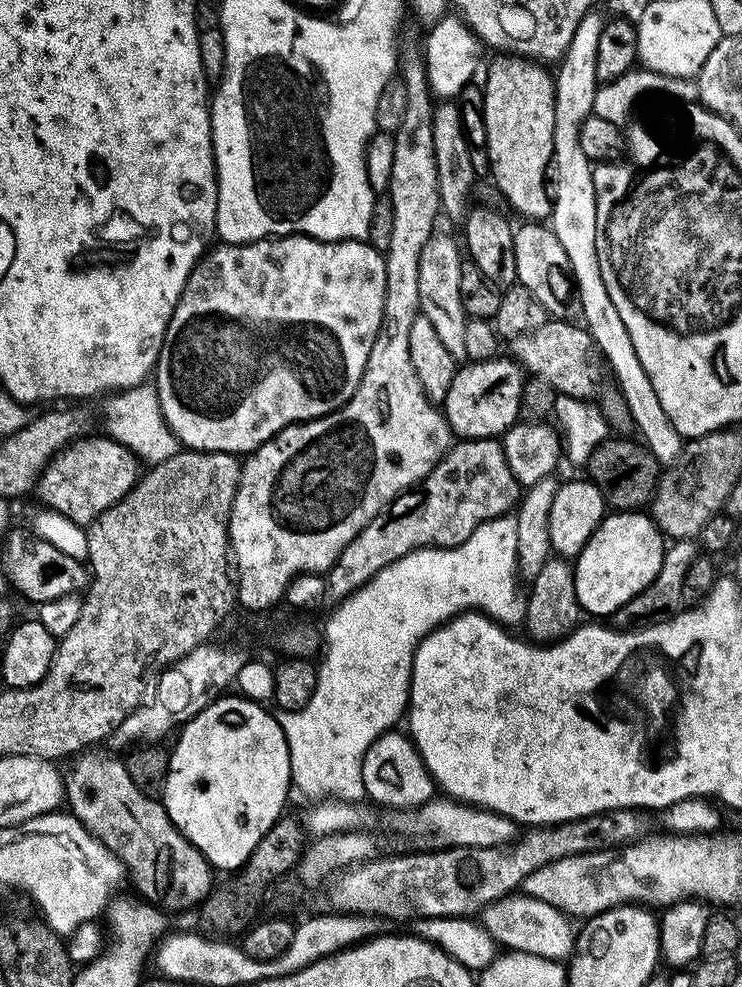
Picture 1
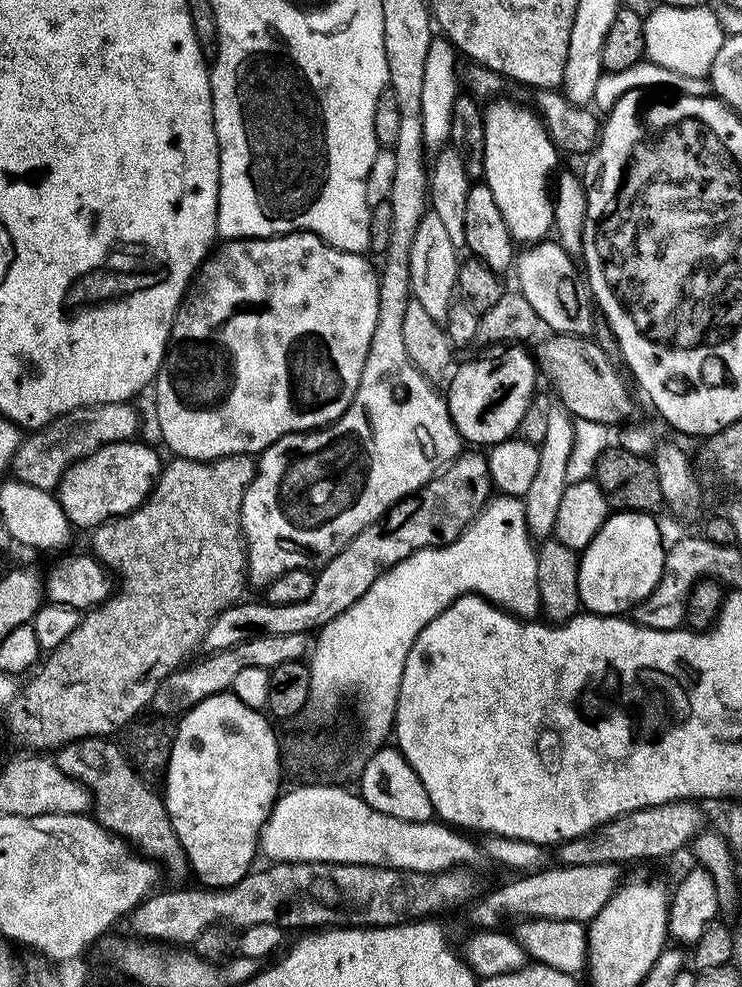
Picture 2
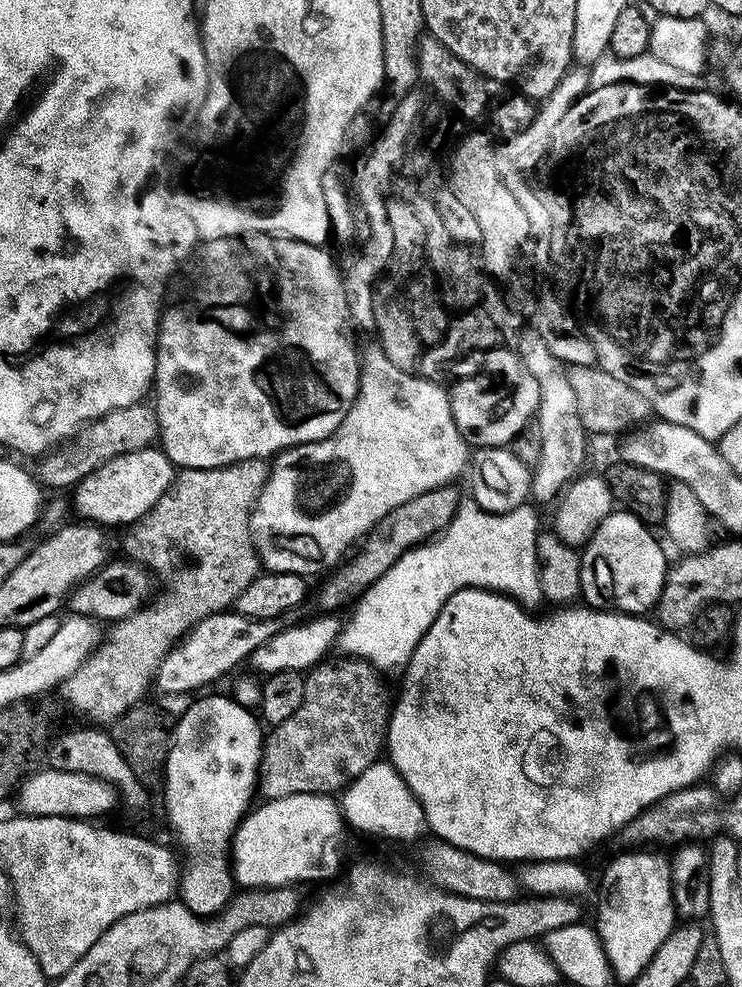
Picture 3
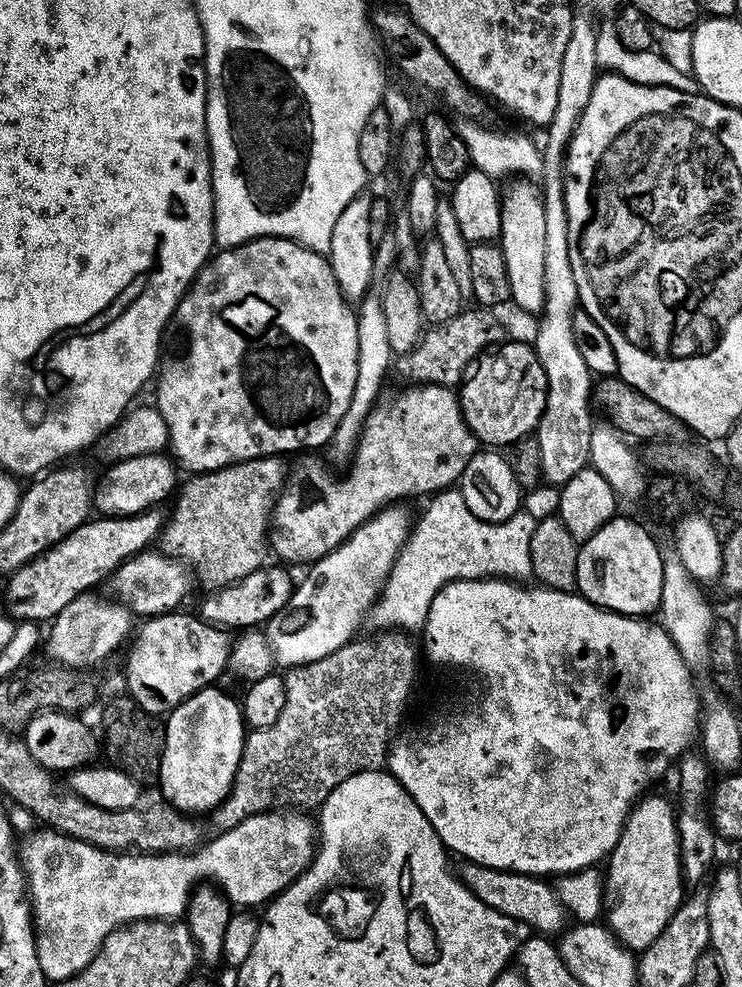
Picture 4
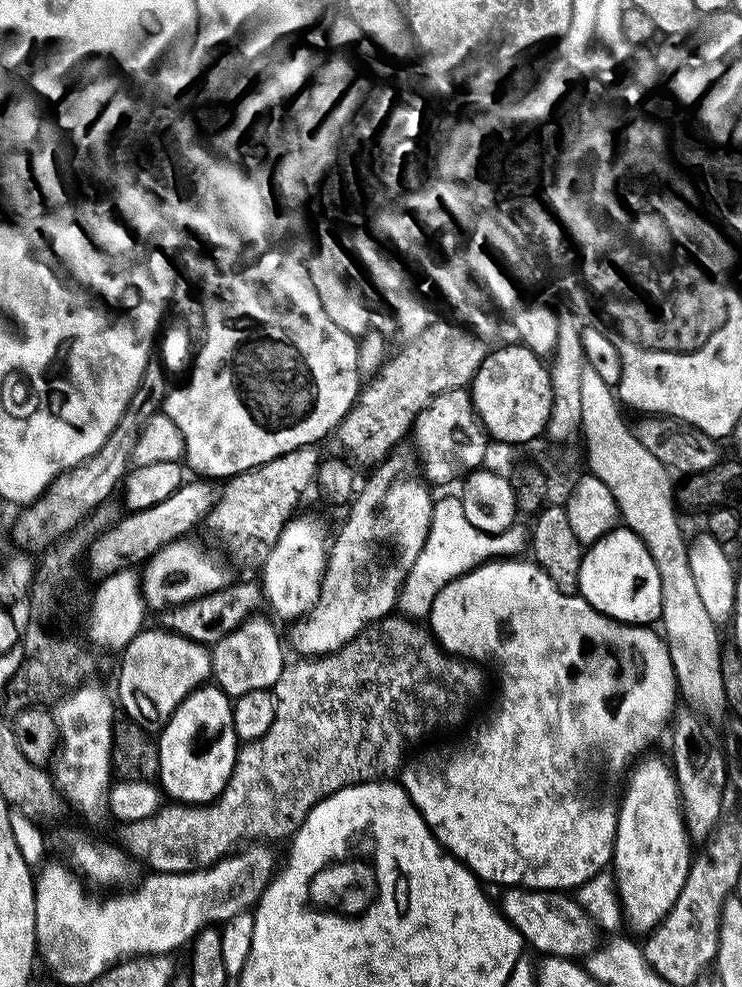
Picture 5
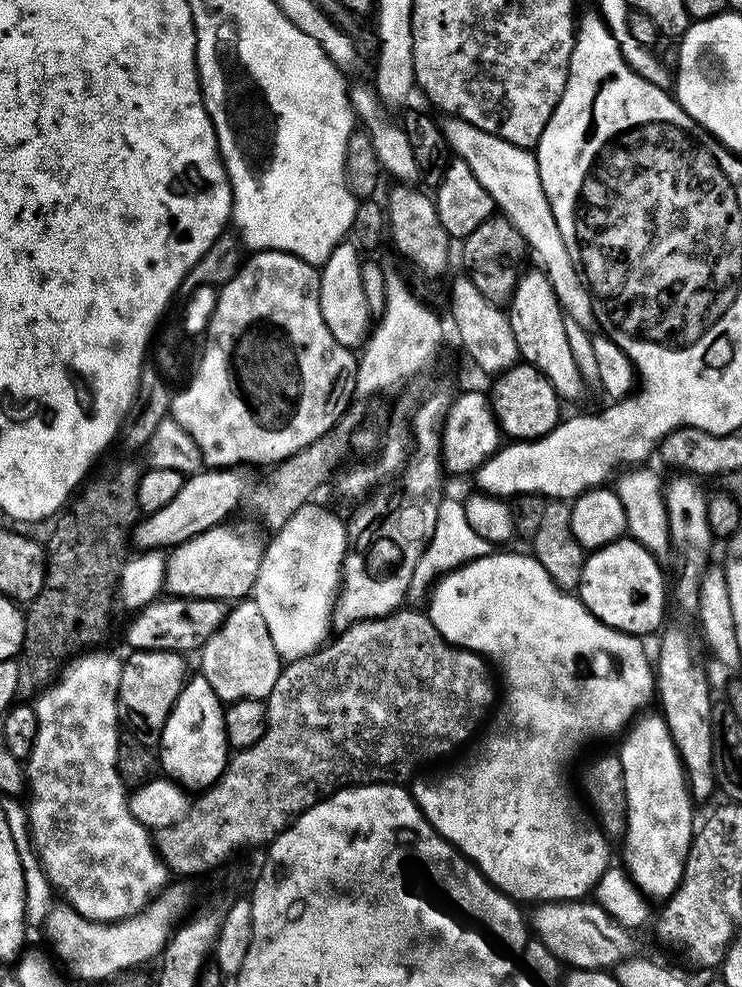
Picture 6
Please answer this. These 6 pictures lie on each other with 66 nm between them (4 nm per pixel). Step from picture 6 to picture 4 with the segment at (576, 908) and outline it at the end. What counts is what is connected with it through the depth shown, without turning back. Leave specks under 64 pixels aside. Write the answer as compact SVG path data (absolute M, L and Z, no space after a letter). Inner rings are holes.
M464 862L461 865L461 868L458 868L460 879L477 898L486 902L486 906L528 925L529 929L540 934L553 934L552 932L560 934L565 931L566 913L564 907L555 887L547 879L507 872L497 868L487 868L471 862Z

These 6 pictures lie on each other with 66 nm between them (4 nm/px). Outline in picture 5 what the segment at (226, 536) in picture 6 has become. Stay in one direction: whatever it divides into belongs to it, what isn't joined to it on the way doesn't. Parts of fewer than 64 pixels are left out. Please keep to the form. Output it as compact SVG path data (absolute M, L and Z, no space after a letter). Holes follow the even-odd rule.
M192 538L178 539L155 552L139 573L141 594L144 596L145 605L149 609L171 609L175 605L186 604L192 599L202 598L203 595L214 594L215 591L228 586L229 565L219 555L217 556L210 549L195 544Z

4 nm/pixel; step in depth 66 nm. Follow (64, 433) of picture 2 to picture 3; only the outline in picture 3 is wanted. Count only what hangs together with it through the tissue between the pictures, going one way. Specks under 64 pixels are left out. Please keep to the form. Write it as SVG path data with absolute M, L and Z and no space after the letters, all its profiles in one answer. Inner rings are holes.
M141 402L131 404L118 410L110 410L105 416L99 416L90 424L78 428L63 444L55 450L39 457L37 468L34 468L39 483L45 489L68 488L71 489L86 474L90 474L118 454L126 454L130 450L151 448L157 443L160 435L156 409L151 403Z

